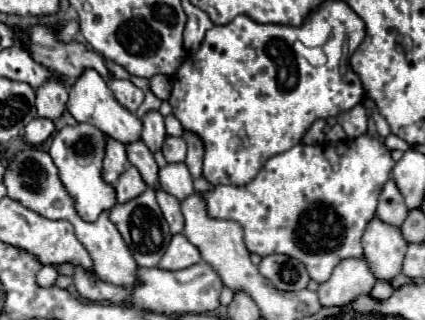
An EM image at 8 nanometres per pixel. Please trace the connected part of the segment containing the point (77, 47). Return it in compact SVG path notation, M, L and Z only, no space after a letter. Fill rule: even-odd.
M33 26L29 54L49 70L65 74L71 80L81 78L87 70L97 70L99 76L109 78L109 68L105 66L101 54L89 50L77 40L69 44L59 44L49 26Z

